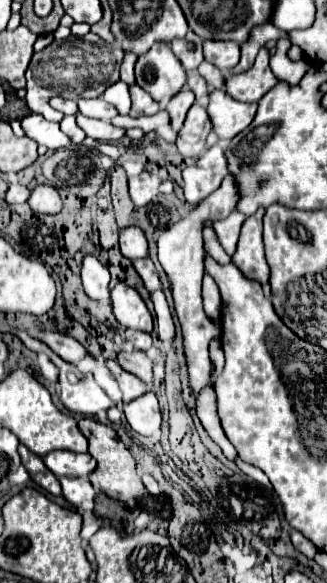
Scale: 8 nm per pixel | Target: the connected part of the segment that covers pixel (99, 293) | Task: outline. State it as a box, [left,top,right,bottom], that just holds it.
[82,255,110,299]

